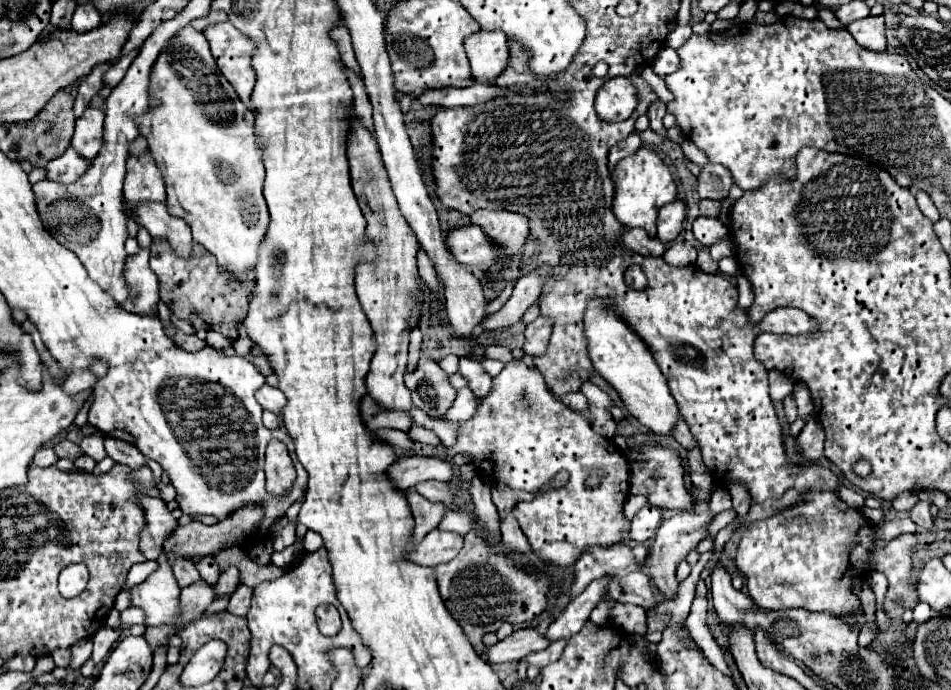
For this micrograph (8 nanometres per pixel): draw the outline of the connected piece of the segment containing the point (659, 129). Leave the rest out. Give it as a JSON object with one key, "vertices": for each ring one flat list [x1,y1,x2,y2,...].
{"vertices":[[659,100,651,102,651,106,649,106,649,110,647,110,647,116,649,116,649,120,651,120,651,128,653,128,657,134,665,136,665,128,663,128,663,124,661,124,661,120,663,120,663,116,665,116,665,104,659,102]]}

